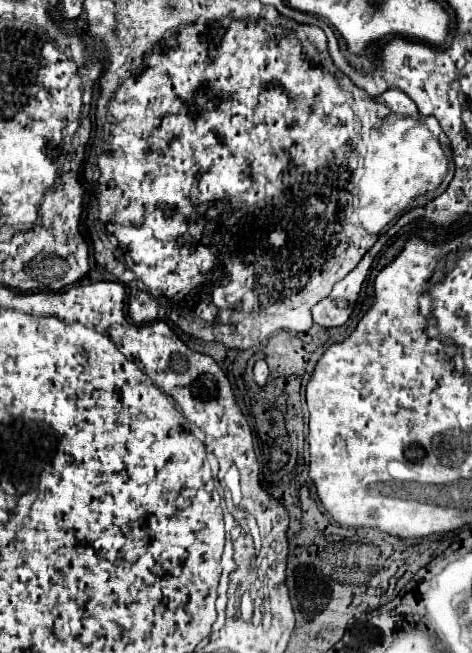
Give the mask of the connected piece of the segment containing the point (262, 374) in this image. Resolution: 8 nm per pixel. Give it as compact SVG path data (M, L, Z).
M258 360L254 364L254 380L258 382L258 386L264 386L266 378L268 378L268 364L266 364L266 360Z

